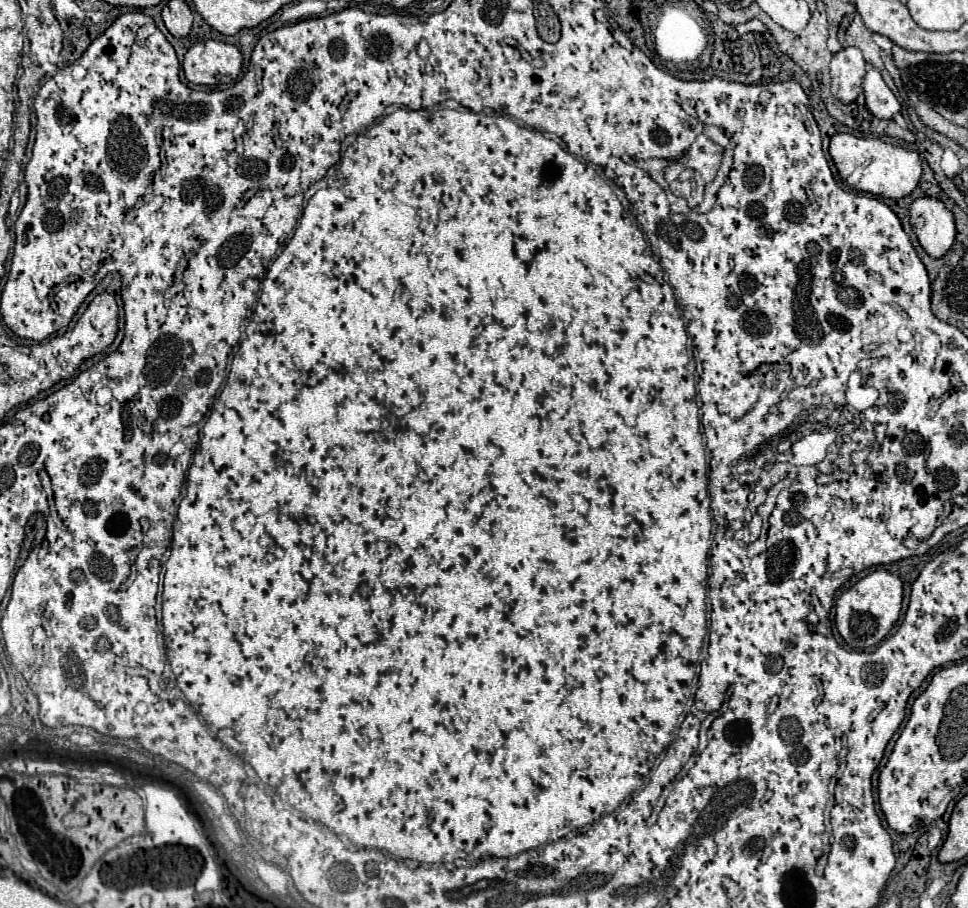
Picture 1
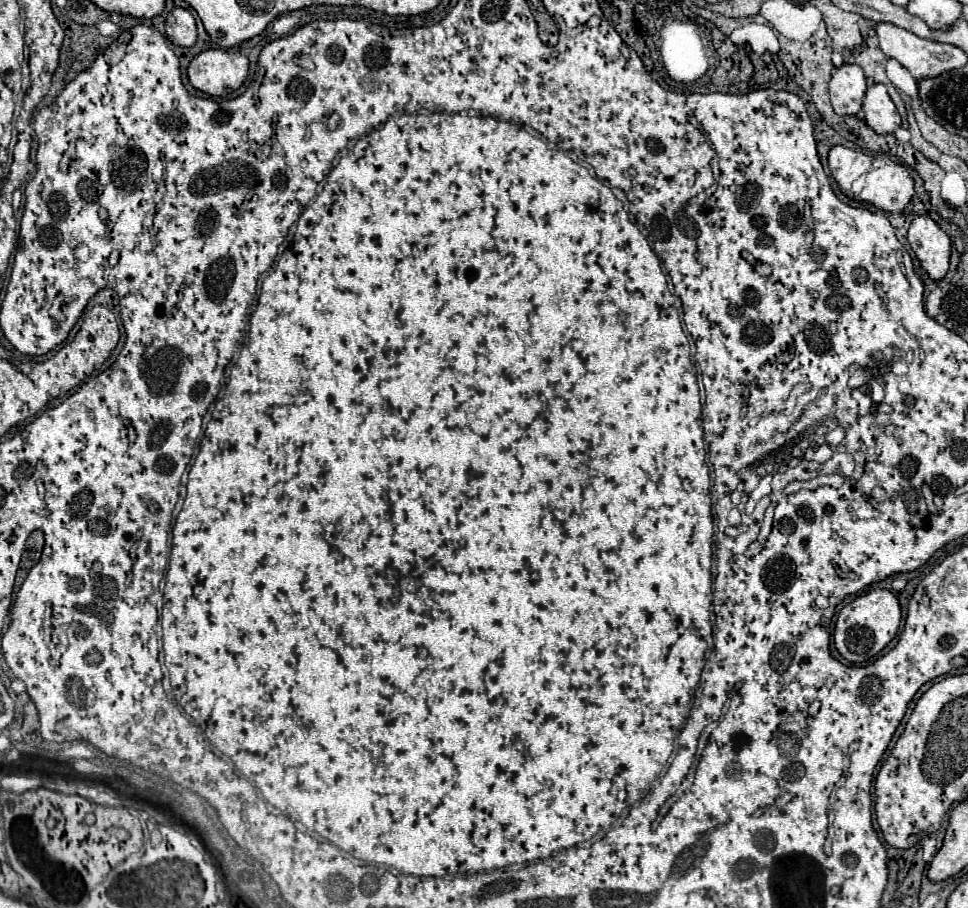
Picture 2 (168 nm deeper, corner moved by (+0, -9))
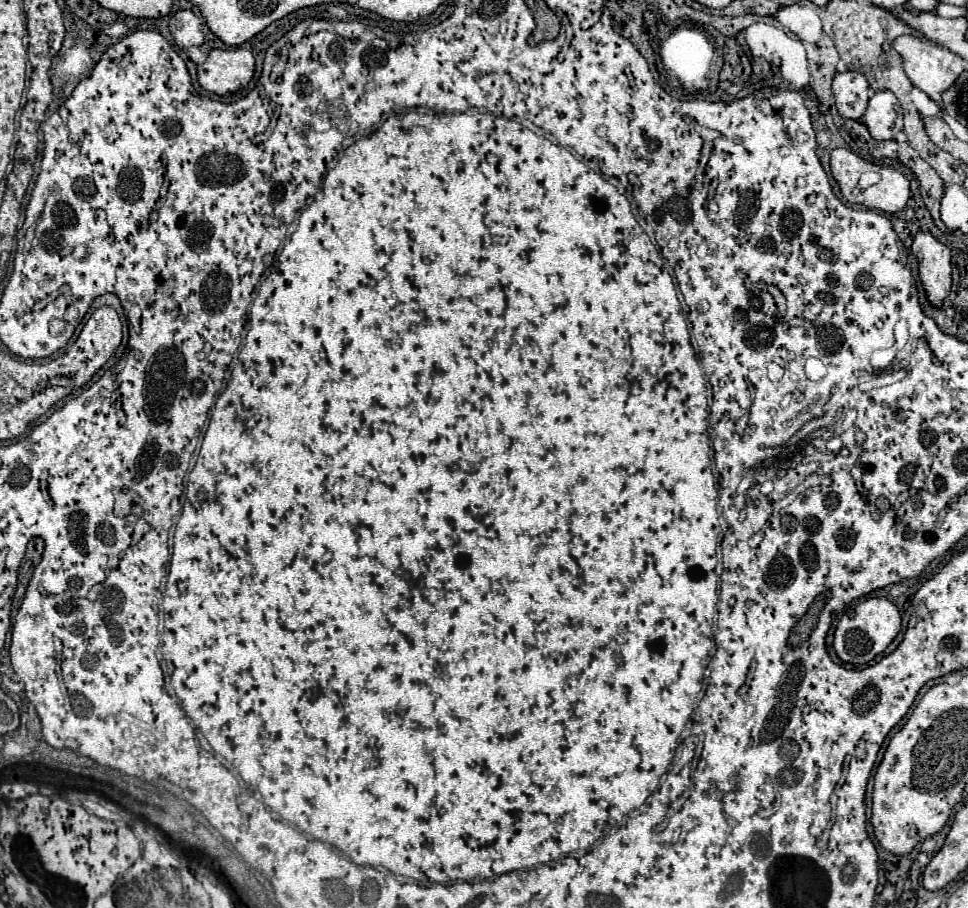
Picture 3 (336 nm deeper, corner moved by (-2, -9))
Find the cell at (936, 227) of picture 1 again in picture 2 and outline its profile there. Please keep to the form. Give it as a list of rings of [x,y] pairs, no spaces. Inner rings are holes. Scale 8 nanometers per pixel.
[[[922,215],[914,217],[908,229],[908,243],[932,279],[942,279],[948,273],[952,241],[936,221]]]

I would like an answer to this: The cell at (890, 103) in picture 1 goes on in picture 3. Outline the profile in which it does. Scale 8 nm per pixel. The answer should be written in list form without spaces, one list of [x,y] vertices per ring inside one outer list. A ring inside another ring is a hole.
[[[878,91],[870,97],[864,125],[878,141],[894,139],[902,131],[902,107],[892,91]]]

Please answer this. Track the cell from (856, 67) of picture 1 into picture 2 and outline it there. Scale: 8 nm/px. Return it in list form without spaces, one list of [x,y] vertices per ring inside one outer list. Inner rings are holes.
[[[844,63],[830,79],[830,101],[838,115],[856,115],[866,93],[866,77],[862,67]]]

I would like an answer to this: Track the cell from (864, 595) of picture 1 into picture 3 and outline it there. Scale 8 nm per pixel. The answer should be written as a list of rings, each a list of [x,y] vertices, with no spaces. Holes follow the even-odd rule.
[[[872,597],[856,603],[850,611],[842,615],[834,631],[834,651],[844,663],[862,665],[878,657],[900,631],[900,613],[888,597]]]

